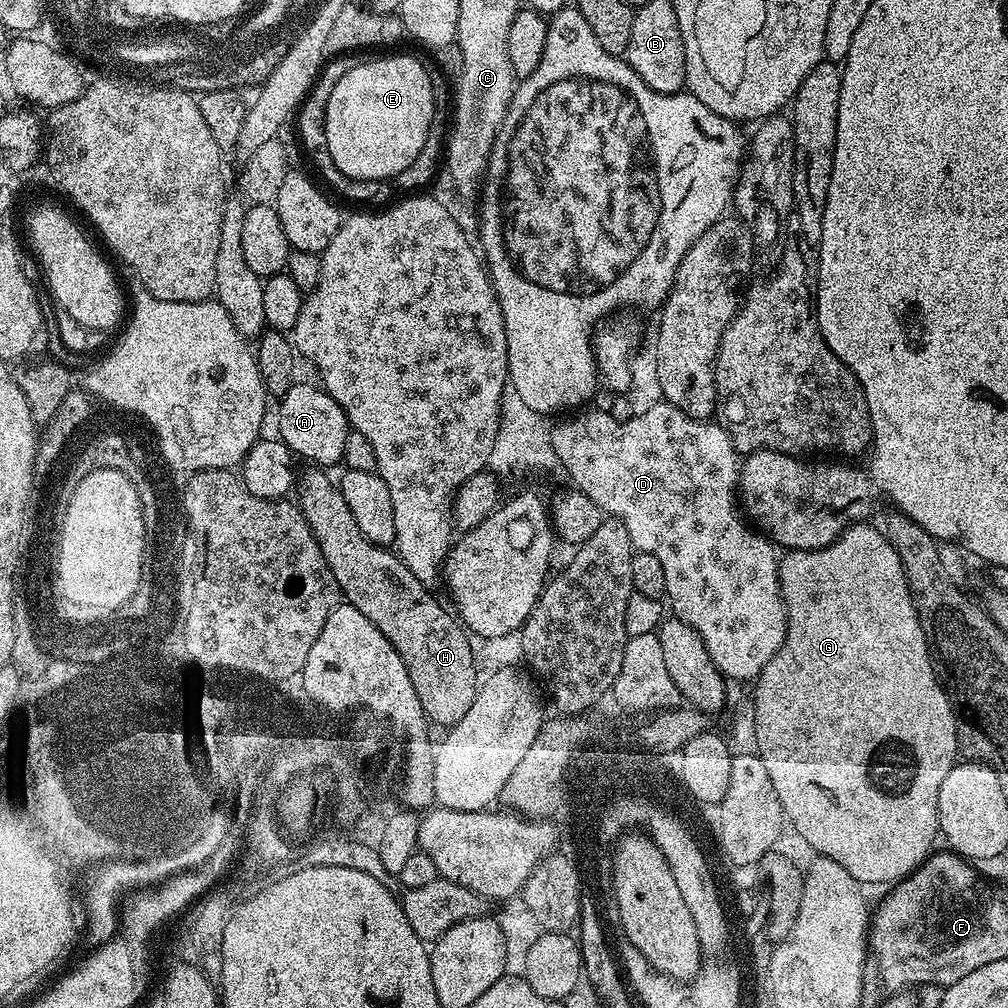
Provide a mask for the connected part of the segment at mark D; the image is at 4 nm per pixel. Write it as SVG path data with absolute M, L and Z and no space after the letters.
M667 402L656 404L646 413L631 416L626 422L618 422L618 418L614 418L611 411L608 410L583 412L569 415L566 418L569 420L564 420L561 424L556 422L551 425L552 450L556 455L559 467L564 467L565 474L576 483L573 485L582 494L586 494L586 498L594 501L600 507L601 512L624 523L626 530L630 530L630 542L636 552L654 554L654 557L662 562L663 573L666 576L664 595L667 603L672 603L671 615L686 622L694 630L698 630L702 642L706 642L706 650L710 654L714 666L718 666L722 675L729 681L755 681L756 677L760 675L760 671L766 666L766 662L770 662L770 658L774 658L774 654L778 654L778 650L786 638L788 610L784 606L784 595L780 589L781 557L776 556L777 545L757 531L751 523L746 522L734 499L734 493L738 488L738 453L732 447L732 436L719 423L712 424L713 422L708 420L690 418L682 409Z

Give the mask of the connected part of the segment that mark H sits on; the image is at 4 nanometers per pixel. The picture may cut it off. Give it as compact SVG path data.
M312 468L308 473L303 473L301 480L298 484L298 492L300 488L300 500L298 499L298 507L303 516L307 520L307 524L311 528L311 532L315 535L315 540L319 544L319 548L322 550L323 557L326 558L327 565L330 566L331 573L334 574L335 581L338 582L338 586L341 591L341 595L345 598L347 603L354 605L358 610L365 614L366 618L370 618L374 626L378 630L382 631L382 634L386 634L386 638L391 642L391 645L398 650L399 657L406 663L407 673L410 674L410 680L414 684L415 693L418 694L418 700L422 704L425 716L427 716L433 723L444 724L444 726L451 726L457 723L466 712L468 712L470 706L473 704L473 700L476 698L476 691L478 687L478 679L476 680L476 668L474 666L474 656L472 654L472 648L470 646L471 639L467 634L467 631L463 628L463 625L457 620L457 617L449 610L449 612L434 598L431 593L432 590L422 581L410 573L410 570L404 564L404 561L400 559L399 555L396 555L391 549L387 547L379 546L367 539L365 534L357 526L357 522L349 508L349 504L346 503L343 494L339 487L322 472L321 469Z

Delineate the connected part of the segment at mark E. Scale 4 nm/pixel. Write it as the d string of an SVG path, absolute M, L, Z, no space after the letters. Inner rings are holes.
M380 56L377 60L368 60L365 64L353 63L350 71L334 86L330 93L330 102L326 102L326 146L334 166L350 178L359 180L391 181L422 150L430 122L436 113L434 90L430 90L430 74L426 64L412 56Z

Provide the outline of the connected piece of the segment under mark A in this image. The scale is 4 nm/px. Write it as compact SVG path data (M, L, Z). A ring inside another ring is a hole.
M297 382L286 390L286 394L279 397L280 404L280 432L279 439L297 457L309 460L309 465L326 466L324 464L340 464L346 450L346 438L350 425L342 406L330 398L330 394L323 387L315 383L303 384Z

